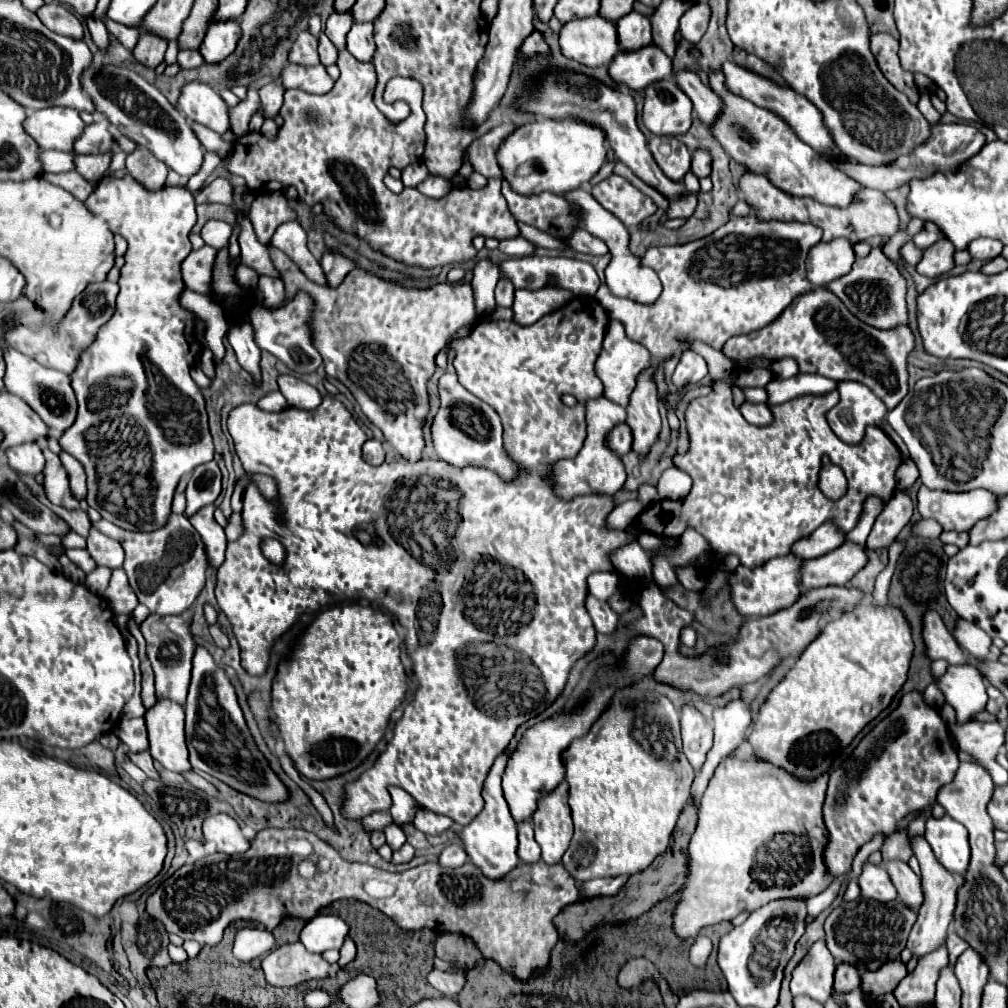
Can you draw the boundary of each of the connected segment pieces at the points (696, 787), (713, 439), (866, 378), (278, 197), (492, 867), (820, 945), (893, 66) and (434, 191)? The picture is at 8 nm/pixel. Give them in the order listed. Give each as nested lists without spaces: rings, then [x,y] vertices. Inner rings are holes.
[[[734,700],[728,706],[714,710],[714,746],[708,752],[704,766],[696,774],[696,780],[692,784],[690,790],[692,804],[700,804],[700,798],[708,786],[708,780],[712,778],[714,768],[720,764],[722,758],[726,758],[746,740],[746,730],[750,724],[752,714],[748,704],[742,700]]]
[[[730,378],[716,380],[708,396],[690,402],[686,410],[690,450],[674,458],[674,464],[680,470],[688,472],[694,480],[692,494],[688,494],[682,502],[658,500],[636,520],[638,528],[664,538],[680,538],[686,526],[696,528],[712,546],[712,552],[700,556],[704,564],[702,570],[708,570],[712,566],[716,554],[736,554],[740,558],[740,564],[748,568],[762,566],[776,556],[786,556],[796,540],[812,534],[824,522],[832,522],[838,530],[848,534],[856,526],[856,520],[860,520],[864,500],[868,496],[880,496],[880,500],[884,500],[886,504],[890,500],[890,492],[894,494],[894,472],[900,466],[900,452],[878,426],[868,426],[866,438],[860,444],[842,442],[826,422],[826,412],[838,402],[838,398],[840,396],[836,390],[816,396],[800,396],[796,400],[774,406],[774,422],[770,426],[754,426],[748,424],[742,418],[740,410],[732,404]],[[824,454],[828,454],[830,462],[840,466],[846,474],[848,492],[840,500],[828,500],[818,488],[818,472],[822,470]]]
[[[816,288],[810,294],[798,296],[784,314],[762,330],[730,338],[722,354],[736,366],[734,372],[752,370],[754,358],[766,358],[770,362],[792,356],[798,362],[800,372],[816,372],[832,380],[854,380],[866,384],[886,406],[892,410],[908,392],[906,356],[914,348],[914,336],[908,326],[880,330],[862,324],[846,306],[826,288]]]
[[[266,192],[256,196],[256,200],[250,206],[248,218],[254,226],[256,238],[262,244],[268,244],[270,236],[282,222],[294,220],[294,212],[290,210],[288,200],[284,198],[282,192]]]
[[[508,752],[502,754],[494,766],[490,768],[488,776],[486,776],[486,782],[484,782],[484,790],[482,790],[482,798],[484,798],[484,810],[468,824],[462,828],[460,832],[460,838],[464,842],[464,848],[470,856],[470,860],[474,862],[476,868],[480,868],[484,872],[484,876],[492,878],[492,880],[500,880],[504,878],[512,868],[518,866],[520,858],[518,858],[518,838],[516,838],[516,824],[514,824],[514,818],[510,816],[510,810],[508,810],[508,804],[502,796],[502,788],[500,788],[500,778],[502,778],[502,772],[504,772],[504,764],[508,760]]]
[[[818,940],[816,944],[812,944],[812,950],[808,950],[800,966],[794,968],[790,992],[794,996],[808,994],[824,1004],[832,996],[834,968],[836,968],[836,962],[830,956],[824,940]]]
[[[872,34],[870,36],[870,48],[872,54],[876,56],[880,72],[884,72],[884,78],[900,92],[912,100],[912,104],[918,104],[920,92],[914,84],[914,78],[910,72],[902,70],[898,62],[898,40],[892,38],[890,34]]]
[[[428,176],[416,190],[420,194],[426,194],[426,196],[432,196],[432,198],[442,198],[450,192],[452,184],[440,176]]]

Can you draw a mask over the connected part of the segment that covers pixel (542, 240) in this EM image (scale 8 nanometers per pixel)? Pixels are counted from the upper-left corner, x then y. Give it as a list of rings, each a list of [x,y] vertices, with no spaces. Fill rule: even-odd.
[[[520,224],[520,232],[522,232],[522,236],[524,236],[526,240],[530,240],[531,243],[539,247],[560,251],[569,248],[567,244],[556,240],[556,238],[552,238],[552,236],[546,234],[546,232],[540,232],[538,229],[532,228],[532,226]]]

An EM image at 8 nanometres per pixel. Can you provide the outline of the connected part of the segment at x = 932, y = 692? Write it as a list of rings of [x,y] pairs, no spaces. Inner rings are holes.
[[[934,682],[924,690],[924,702],[930,708],[942,708],[944,706],[944,696],[940,694],[940,690],[934,686]]]

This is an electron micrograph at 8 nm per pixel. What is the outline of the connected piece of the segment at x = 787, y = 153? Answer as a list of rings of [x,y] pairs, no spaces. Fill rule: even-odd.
[[[710,74],[710,86],[712,90],[724,100],[724,114],[716,124],[710,128],[712,134],[718,138],[722,148],[732,156],[736,162],[744,164],[752,172],[766,174],[770,182],[778,188],[782,188],[788,194],[794,196],[812,196],[822,204],[828,206],[848,206],[854,192],[860,190],[860,184],[842,174],[840,170],[826,164],[826,160],[814,152],[808,144],[804,144],[784,120],[780,120],[776,114],[754,106],[752,102],[730,94],[724,88],[724,76]]]

